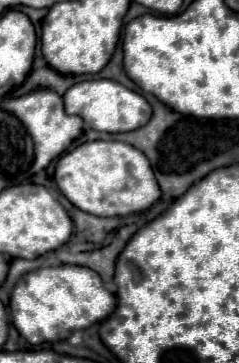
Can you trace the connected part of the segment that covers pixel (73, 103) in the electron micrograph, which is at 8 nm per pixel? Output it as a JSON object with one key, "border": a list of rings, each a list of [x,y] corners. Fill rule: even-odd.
{"border":[[[104,78],[84,80],[74,84],[64,94],[64,108],[66,108],[66,114],[80,116],[92,130],[100,130],[100,132],[130,132],[148,124],[152,116],[152,106],[142,94],[132,92],[126,86],[114,80],[104,80]]]}

